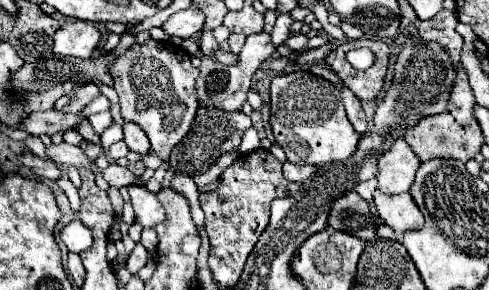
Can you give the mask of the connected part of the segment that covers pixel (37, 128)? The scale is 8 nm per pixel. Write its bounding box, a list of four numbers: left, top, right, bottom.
[21,108,81,136]

